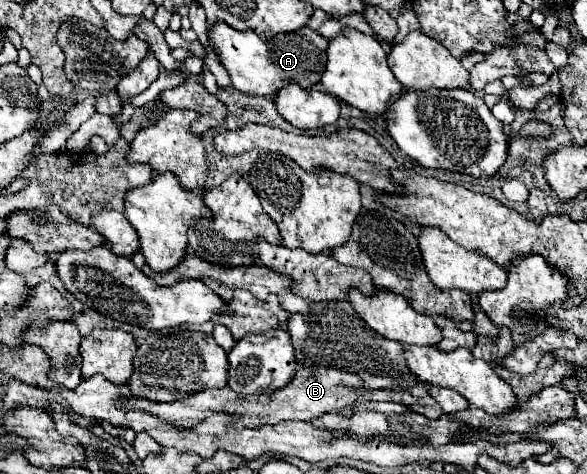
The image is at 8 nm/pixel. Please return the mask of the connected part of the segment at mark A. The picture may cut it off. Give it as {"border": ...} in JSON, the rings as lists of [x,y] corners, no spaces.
{"border":[[[216,22],[212,28],[212,42],[236,90],[252,96],[272,96],[290,82],[296,82],[302,88],[318,84],[322,78],[322,70],[326,68],[326,50],[330,40],[304,26],[298,32],[278,34],[272,40],[264,42],[254,30],[238,32],[224,22]]]}

